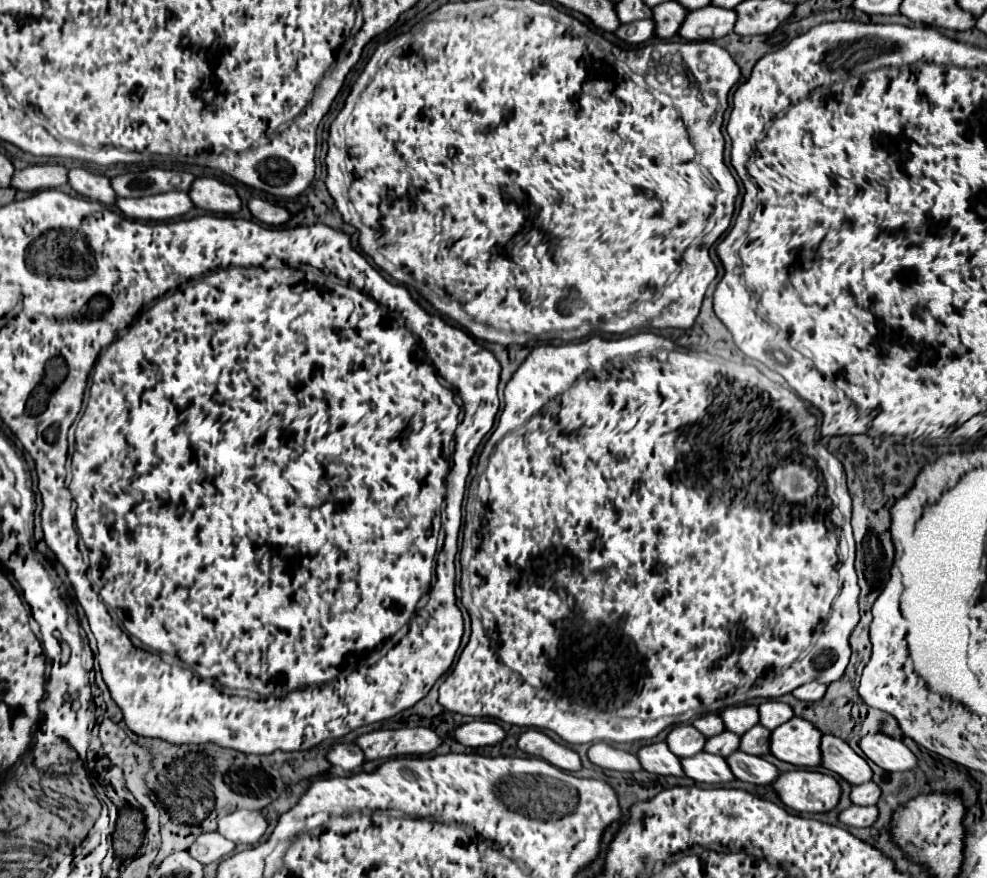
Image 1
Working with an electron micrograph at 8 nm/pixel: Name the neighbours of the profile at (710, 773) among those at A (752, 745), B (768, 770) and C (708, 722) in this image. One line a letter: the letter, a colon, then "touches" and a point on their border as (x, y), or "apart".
A: apart
B: touches (730, 769)
C: apart

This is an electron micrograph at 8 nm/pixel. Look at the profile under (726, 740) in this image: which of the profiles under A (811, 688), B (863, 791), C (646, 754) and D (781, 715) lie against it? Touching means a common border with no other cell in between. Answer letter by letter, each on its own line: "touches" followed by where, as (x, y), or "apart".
A: apart
B: apart
C: apart
D: apart

